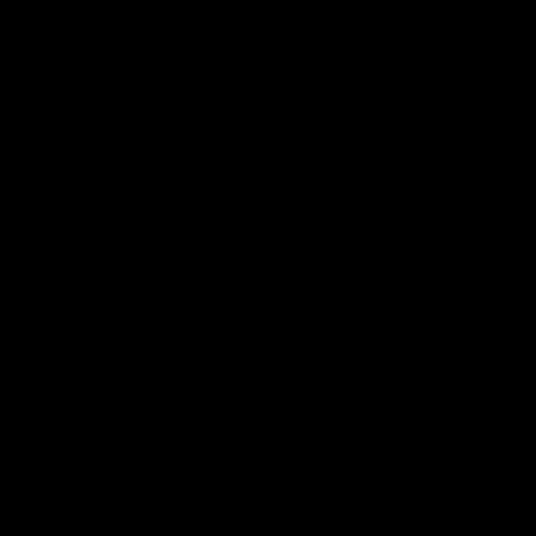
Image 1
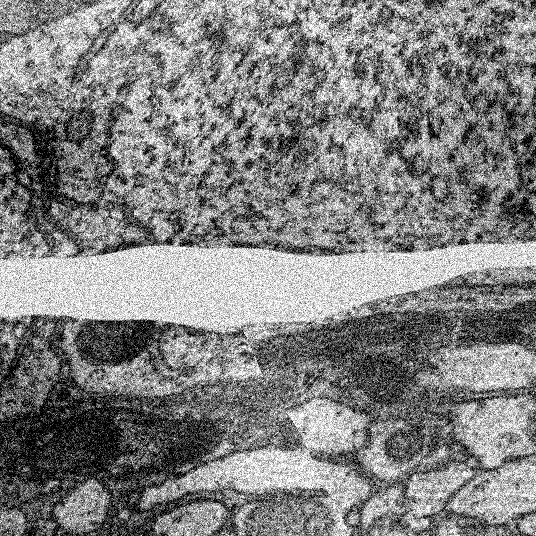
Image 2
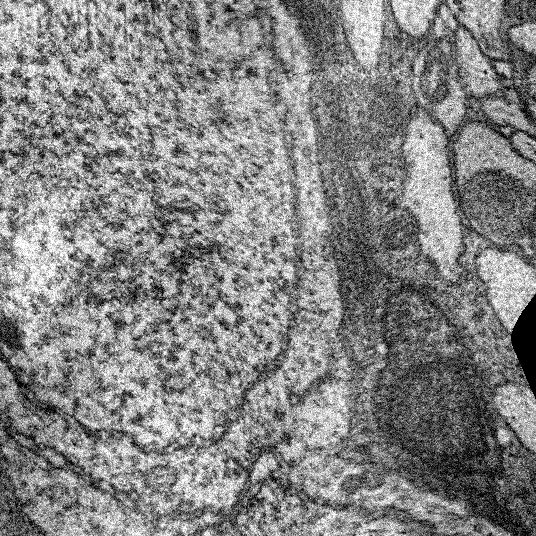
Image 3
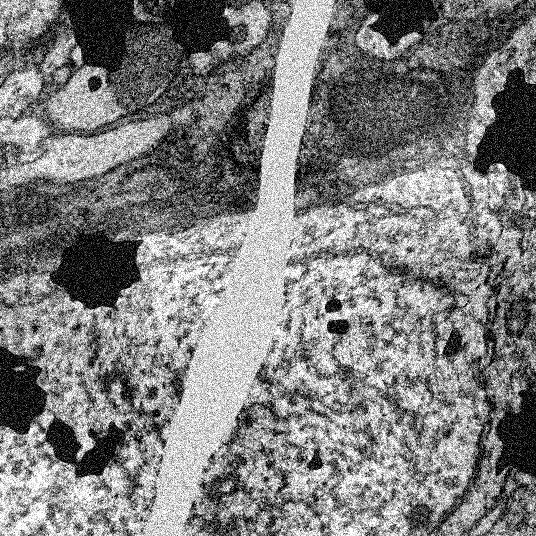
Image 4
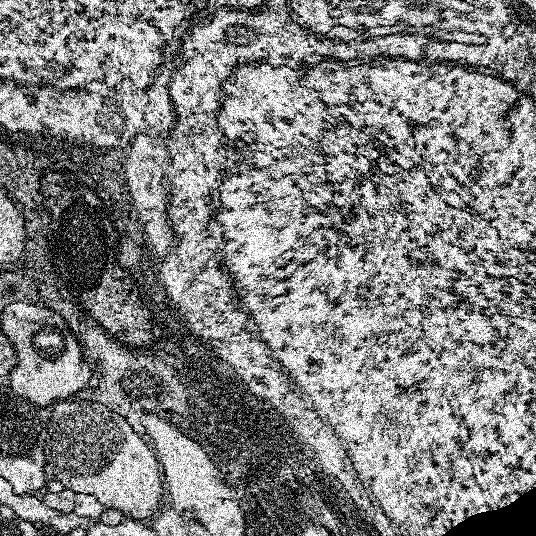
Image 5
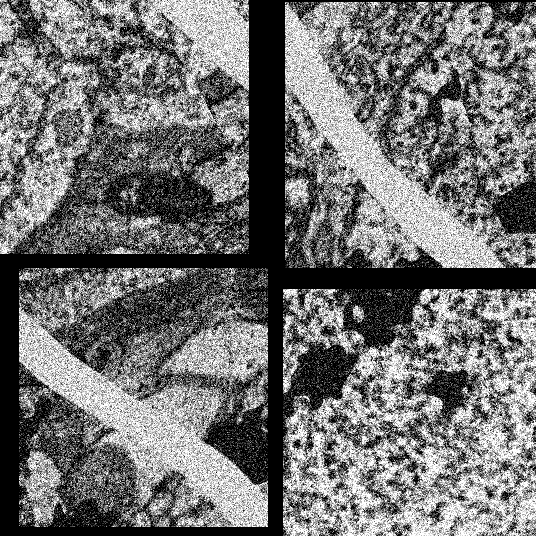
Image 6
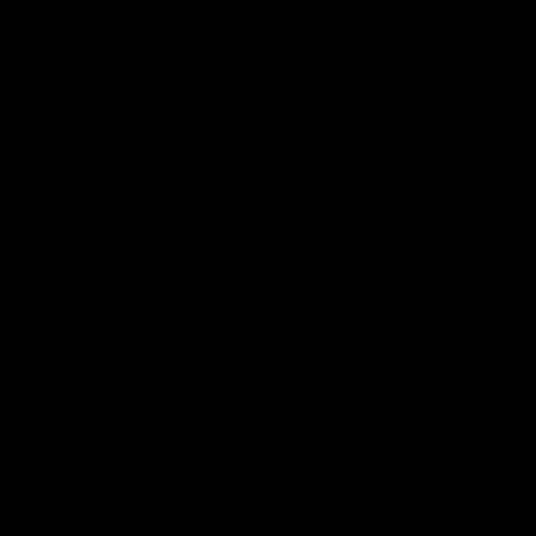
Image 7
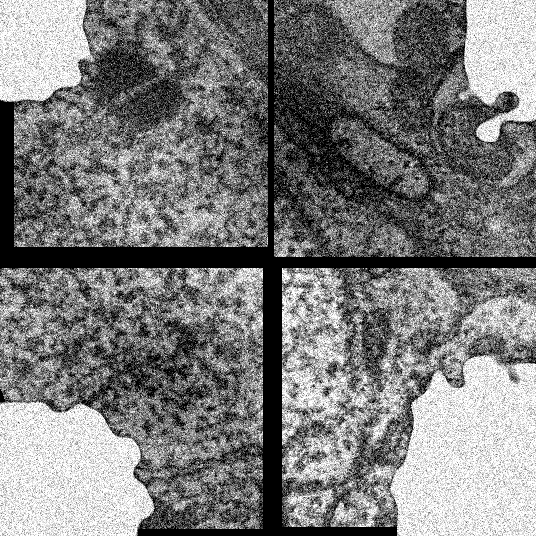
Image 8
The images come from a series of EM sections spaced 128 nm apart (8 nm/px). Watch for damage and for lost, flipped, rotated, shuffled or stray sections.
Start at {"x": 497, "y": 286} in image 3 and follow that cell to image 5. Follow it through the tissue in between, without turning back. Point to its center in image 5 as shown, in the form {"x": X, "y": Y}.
{"x": 43, "y": 376}

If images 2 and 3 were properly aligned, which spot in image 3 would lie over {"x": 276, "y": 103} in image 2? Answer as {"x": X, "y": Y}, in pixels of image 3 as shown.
{"x": 155, "y": 253}

